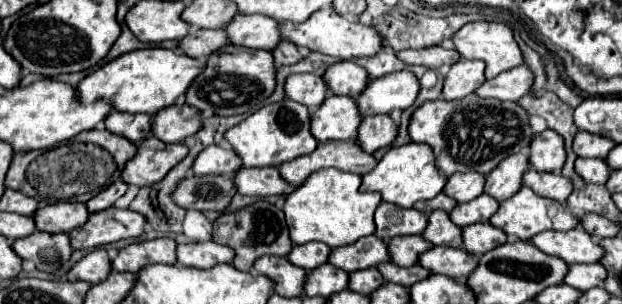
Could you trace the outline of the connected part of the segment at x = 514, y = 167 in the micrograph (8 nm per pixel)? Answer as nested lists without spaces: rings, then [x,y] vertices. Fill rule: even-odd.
[[[527,152],[507,156],[507,160],[501,160],[501,164],[497,164],[497,168],[485,176],[485,194],[493,196],[499,202],[511,198],[517,188],[521,188],[521,176],[527,168]]]

